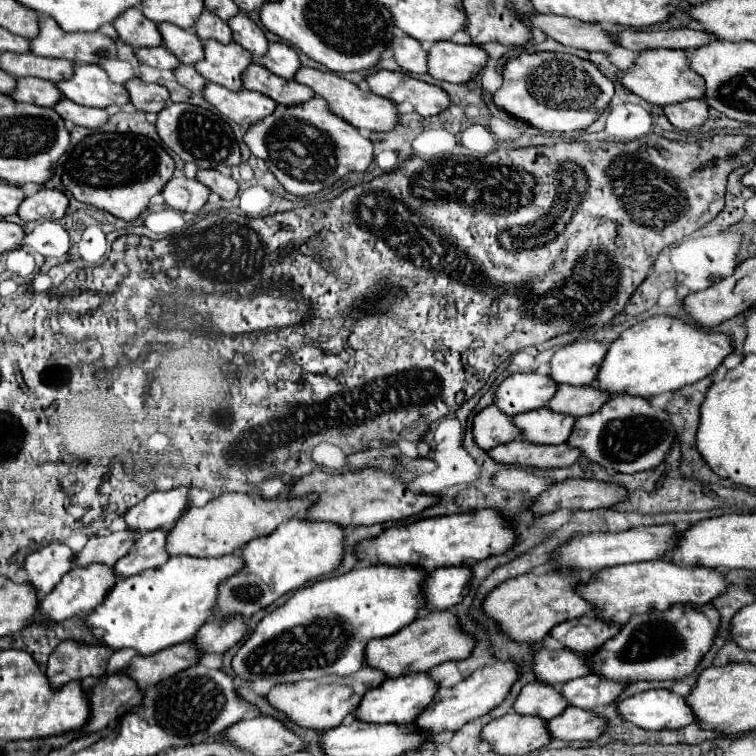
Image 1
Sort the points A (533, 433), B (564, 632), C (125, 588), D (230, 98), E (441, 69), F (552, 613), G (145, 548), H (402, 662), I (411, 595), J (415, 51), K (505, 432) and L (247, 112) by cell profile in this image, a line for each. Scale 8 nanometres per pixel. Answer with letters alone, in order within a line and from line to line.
A
B
C
D L
E
F
G
H
I
J
K

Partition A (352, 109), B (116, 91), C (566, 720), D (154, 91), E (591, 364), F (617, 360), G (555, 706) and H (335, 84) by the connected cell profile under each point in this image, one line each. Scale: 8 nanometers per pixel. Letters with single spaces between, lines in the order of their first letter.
A H
B
C
D
E
F
G

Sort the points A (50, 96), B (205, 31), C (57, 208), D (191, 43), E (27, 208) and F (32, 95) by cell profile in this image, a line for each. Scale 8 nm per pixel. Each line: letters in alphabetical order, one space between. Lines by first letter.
A F
B
C E
D

